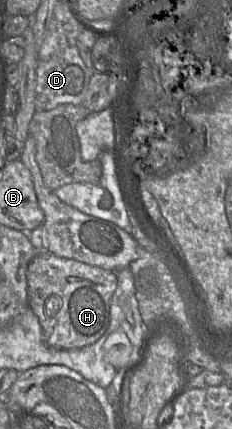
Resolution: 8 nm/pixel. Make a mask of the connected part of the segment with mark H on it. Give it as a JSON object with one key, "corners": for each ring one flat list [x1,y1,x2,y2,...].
{"corners":[[37,251,27,267,28,305,37,316,45,343,54,349,76,349,95,343,109,327,116,272]]}

